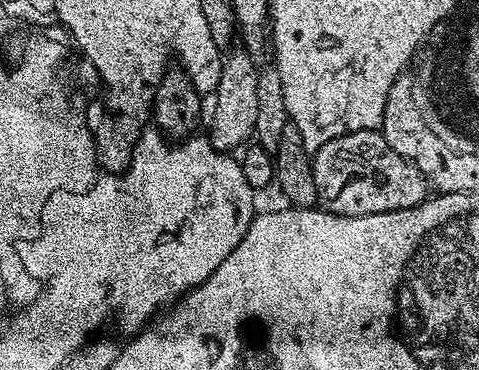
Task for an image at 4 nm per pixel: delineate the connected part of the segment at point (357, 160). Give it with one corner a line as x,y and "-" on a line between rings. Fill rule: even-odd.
359,130
346,133
327,141
313,153
312,183
315,185
317,201
327,212
350,216
376,215
382,212
408,210
427,199
430,184
420,169
390,147
381,131

